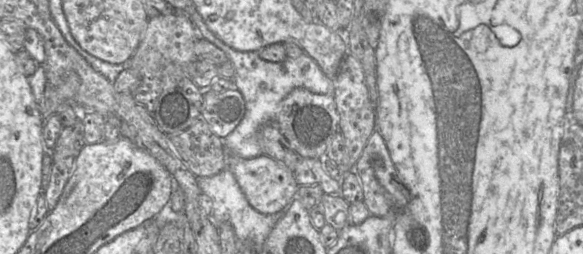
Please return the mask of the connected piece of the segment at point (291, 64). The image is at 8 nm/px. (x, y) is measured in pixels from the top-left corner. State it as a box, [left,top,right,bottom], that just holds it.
[220,45,334,158]

